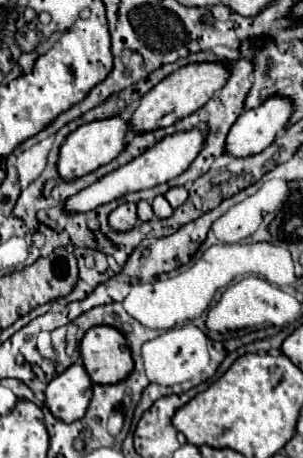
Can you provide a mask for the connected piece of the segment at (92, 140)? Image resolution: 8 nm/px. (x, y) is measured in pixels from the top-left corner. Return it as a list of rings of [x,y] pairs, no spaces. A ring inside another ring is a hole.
[[[115,115],[115,117],[107,117],[107,119],[97,119],[97,121],[91,121],[91,123],[85,123],[85,125],[77,127],[75,131],[71,131],[67,135],[65,143],[61,145],[59,163],[57,163],[59,175],[63,179],[75,179],[75,177],[81,177],[81,175],[87,175],[87,173],[95,171],[99,165],[107,165],[127,145],[125,137],[127,137],[129,129],[131,129],[131,125],[129,125],[129,121],[123,115]]]

